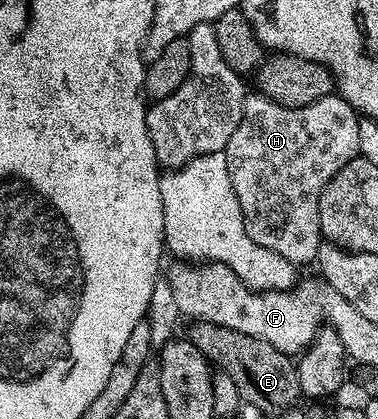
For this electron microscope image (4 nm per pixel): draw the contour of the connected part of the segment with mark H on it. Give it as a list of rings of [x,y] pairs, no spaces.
[[[251,94],[246,97],[243,117],[233,132],[226,148],[229,178],[241,206],[245,230],[257,246],[281,254],[296,266],[314,265],[321,243],[319,230],[319,203],[325,186],[335,177],[337,170],[353,157],[360,155],[359,125],[361,117],[342,96],[322,96],[317,102],[300,108],[286,108],[267,96]]]

